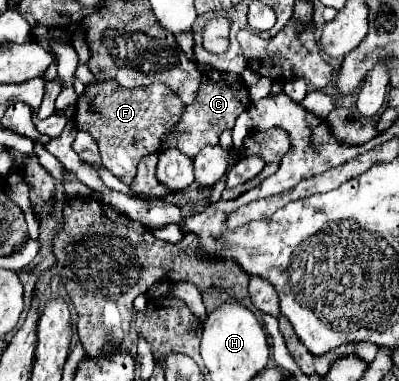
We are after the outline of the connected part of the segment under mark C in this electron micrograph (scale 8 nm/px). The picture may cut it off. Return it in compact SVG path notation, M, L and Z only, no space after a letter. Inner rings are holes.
M211 71L211 77L205 73L195 103L185 107L185 113L181 115L181 121L177 123L175 131L171 135L167 135L167 139L163 139L161 151L167 149L167 147L175 147L175 149L183 151L185 155L195 157L201 151L201 147L219 145L219 135L225 129L233 129L237 117L243 111L247 111L249 105L251 105L251 99L249 99L249 89L247 87L225 83L221 73L217 73L217 71Z

